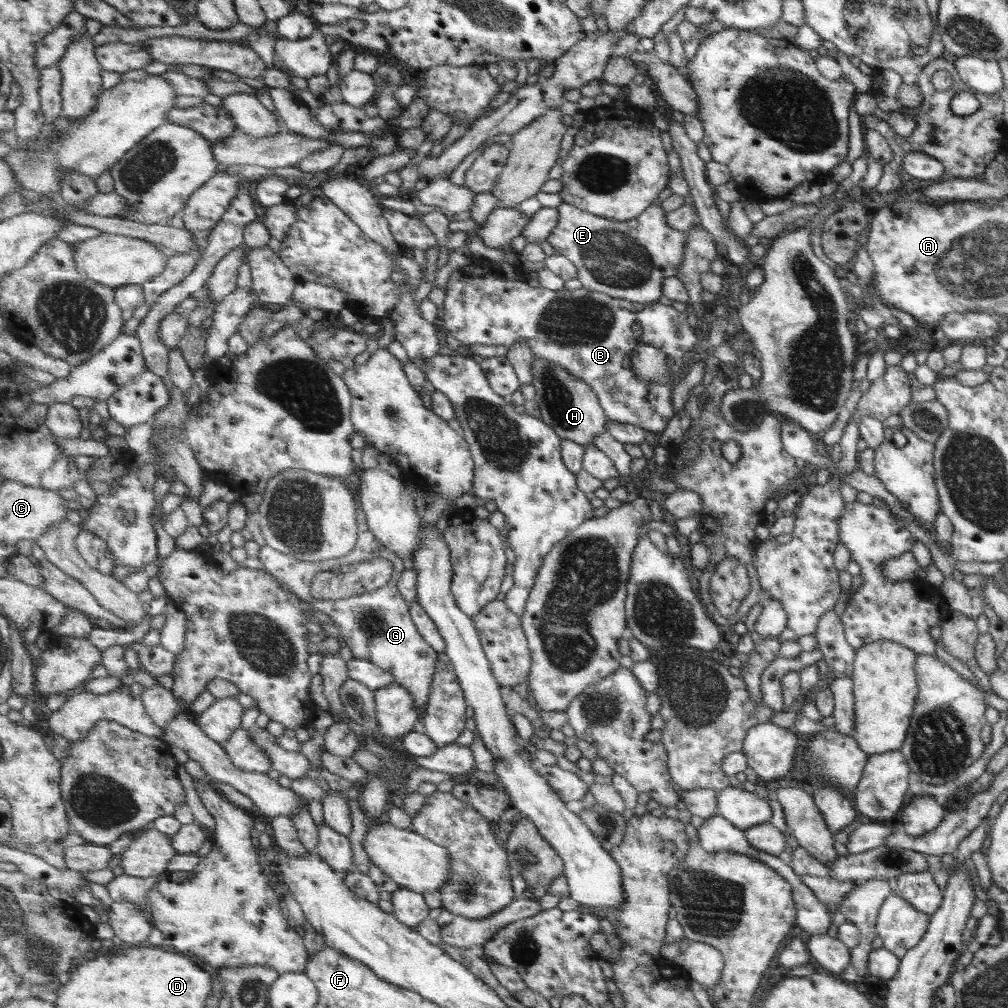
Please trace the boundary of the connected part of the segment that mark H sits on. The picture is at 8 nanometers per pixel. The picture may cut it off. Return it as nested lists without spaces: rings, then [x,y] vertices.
[[[536,357],[533,364],[537,396],[535,398],[541,409],[541,418],[555,427],[563,439],[570,439],[583,445],[594,445],[599,434],[608,432],[610,418],[603,407],[597,392],[584,379],[569,373],[563,366],[552,364],[546,359]]]

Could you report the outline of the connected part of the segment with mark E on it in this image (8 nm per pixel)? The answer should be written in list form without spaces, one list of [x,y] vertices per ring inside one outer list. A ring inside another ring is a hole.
[[[563,202],[559,209],[560,224],[548,241],[557,253],[576,263],[579,280],[591,291],[650,304],[665,295],[666,278],[678,276],[686,258],[689,231],[671,226],[667,221],[669,212],[662,205],[652,205],[638,218],[624,222],[582,210],[572,203]]]

